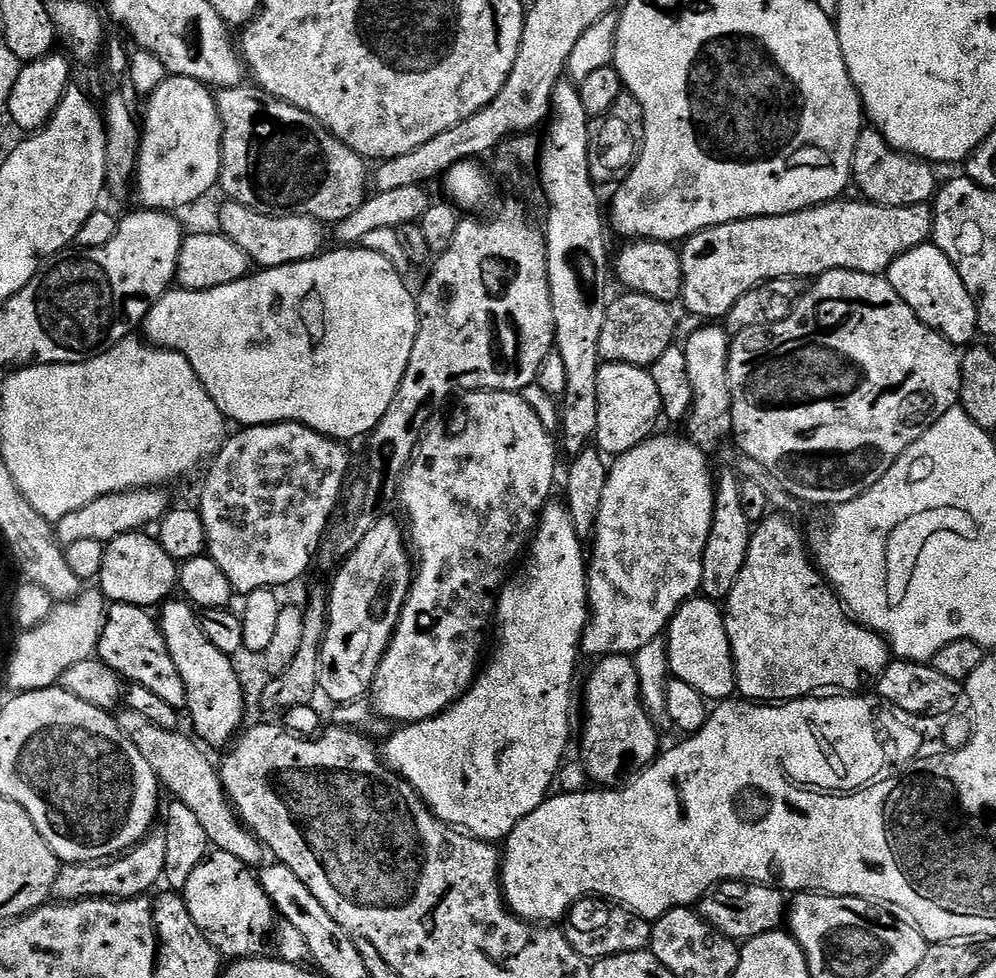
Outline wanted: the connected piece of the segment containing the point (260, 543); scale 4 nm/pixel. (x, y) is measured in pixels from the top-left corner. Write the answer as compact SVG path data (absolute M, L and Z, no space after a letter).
M263 424L253 428L241 427L237 436L229 435L220 447L210 467L207 469L208 477L204 480L204 489L200 492L200 504L198 511L202 518L202 526L206 526L206 538L208 539L207 555L212 557L212 561L219 564L222 574L226 574L234 581L237 589L244 588L245 593L254 590L270 588L280 590L283 584L292 584L295 580L300 580L308 572L308 567L312 564L312 559L316 556L316 551L320 548L320 539L324 536L324 531L328 528L328 523L332 520L332 515L336 512L336 507L340 504L340 495L344 492L344 483L348 480L348 467L352 460L348 457L347 443L334 440L331 436L324 436L320 432L310 430L304 424Z

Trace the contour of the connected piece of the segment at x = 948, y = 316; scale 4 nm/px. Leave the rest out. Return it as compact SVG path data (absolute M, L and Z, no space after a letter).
M919 244L899 256L888 267L886 278L890 286L894 286L898 298L914 310L916 317L935 332L942 333L951 344L968 346L977 339L976 307L972 296L966 290L958 270L954 270L954 262L950 262L950 258L946 258L946 254L942 254L935 244Z

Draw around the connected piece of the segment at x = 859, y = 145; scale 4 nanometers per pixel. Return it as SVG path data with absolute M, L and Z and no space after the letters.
M865 126L860 129L858 142L854 142L851 183L860 187L859 195L867 203L881 204L891 208L928 204L938 191L937 169L927 160L918 160L906 152L899 152L877 128Z

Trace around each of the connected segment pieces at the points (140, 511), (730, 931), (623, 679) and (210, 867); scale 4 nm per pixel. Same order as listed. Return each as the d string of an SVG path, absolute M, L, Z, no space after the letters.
M135 488L133 492L115 492L98 498L90 502L90 506L74 510L74 514L66 514L66 518L55 521L56 538L64 546L83 542L86 538L107 545L108 541L122 534L151 529L148 527L151 524L152 527L159 525L160 519L166 515L170 507L170 501L164 492L167 491L160 488Z
M725 880L723 884L705 892L698 905L700 917L710 927L737 942L777 931L785 923L789 908L789 897L781 889L771 884L754 884L746 880Z
M606 656L595 661L596 669L588 676L588 689L584 692L584 729L580 732L579 763L585 777L593 785L604 790L619 790L632 783L640 773L645 772L662 751L657 721L644 707L640 696L640 683L632 656Z
M209 851L201 864L194 867L182 895L186 902L186 910L190 910L190 918L194 918L194 926L198 926L202 934L206 934L210 946L214 946L221 957L231 958L233 961L250 960L267 957L273 951L274 933L278 923L276 907L272 905L266 890L260 885L257 873L249 865L238 862L234 854Z

